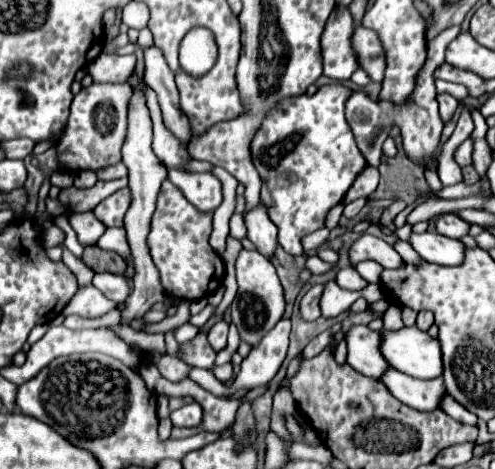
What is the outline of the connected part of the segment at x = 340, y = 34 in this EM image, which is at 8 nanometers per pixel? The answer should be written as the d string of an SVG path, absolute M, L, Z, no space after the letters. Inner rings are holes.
M337 6L329 16L327 28L321 36L323 46L323 74L333 80L349 80L351 74L359 68L357 52L351 48L353 36L351 12L345 6Z

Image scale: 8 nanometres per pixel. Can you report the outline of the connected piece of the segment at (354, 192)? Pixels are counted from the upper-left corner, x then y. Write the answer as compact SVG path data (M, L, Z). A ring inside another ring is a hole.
M365 168L357 180L353 182L353 186L349 188L347 196L345 196L345 204L353 202L355 198L361 198L361 196L371 196L377 188L377 182L379 182L379 170L377 168Z

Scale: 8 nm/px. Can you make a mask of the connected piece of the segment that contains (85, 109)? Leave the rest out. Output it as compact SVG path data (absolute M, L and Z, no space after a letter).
M91 84L74 96L67 126L55 146L59 164L69 168L71 172L79 170L95 172L99 168L121 162L121 144L127 130L129 98L131 98L129 84Z

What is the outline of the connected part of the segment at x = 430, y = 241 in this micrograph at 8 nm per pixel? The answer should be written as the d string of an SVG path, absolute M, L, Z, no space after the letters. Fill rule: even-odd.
M423 232L423 234L411 234L409 244L415 248L415 252L425 258L427 262L441 264L441 266L455 266L463 262L463 244L459 240L447 238L443 234L435 232Z

